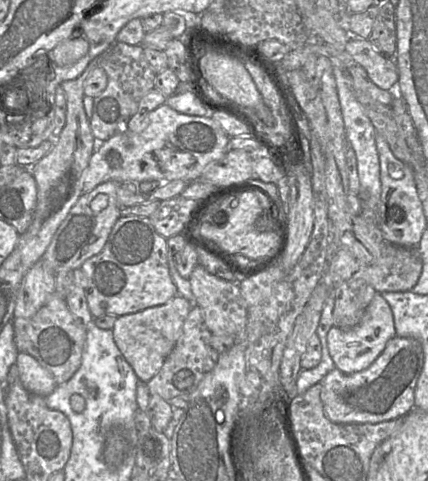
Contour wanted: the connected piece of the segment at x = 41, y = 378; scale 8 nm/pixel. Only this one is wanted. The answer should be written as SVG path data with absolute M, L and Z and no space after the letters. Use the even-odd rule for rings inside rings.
M19 353L16 360L17 376L25 389L47 397L59 385L51 374L31 355Z

